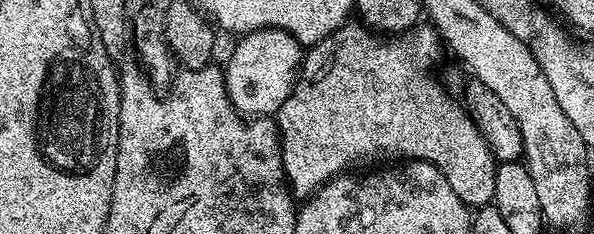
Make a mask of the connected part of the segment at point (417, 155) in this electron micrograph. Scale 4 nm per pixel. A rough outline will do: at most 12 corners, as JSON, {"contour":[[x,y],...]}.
{"contour":[[347,21],[276,114],[286,182],[434,163],[493,204],[496,160],[434,76],[433,26]]}

